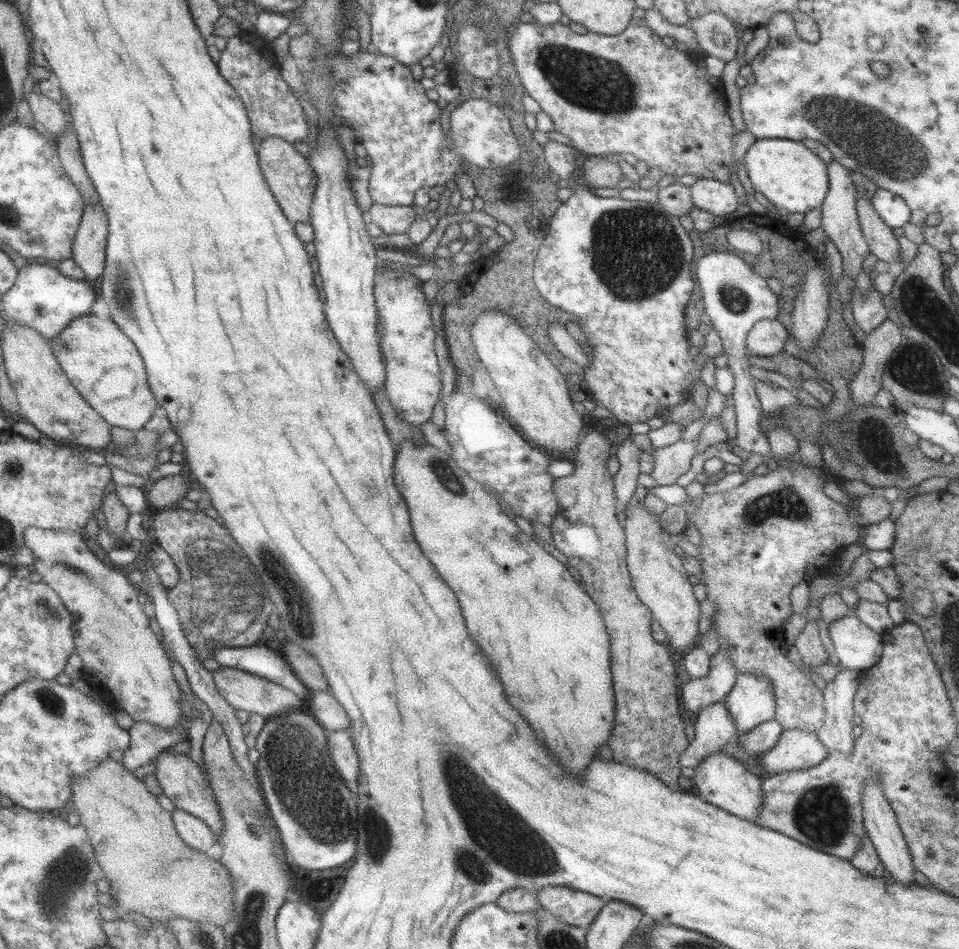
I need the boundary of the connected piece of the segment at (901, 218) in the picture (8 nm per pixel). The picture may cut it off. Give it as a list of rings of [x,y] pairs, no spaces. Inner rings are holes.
[[[878,187],[870,202],[882,221],[890,228],[903,228],[910,222],[912,212],[901,196]]]

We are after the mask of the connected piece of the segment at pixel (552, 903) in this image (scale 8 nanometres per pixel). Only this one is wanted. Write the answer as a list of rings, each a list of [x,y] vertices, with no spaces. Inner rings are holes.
[[[545,886],[538,892],[542,907],[572,926],[590,926],[605,905],[600,897],[565,886]]]

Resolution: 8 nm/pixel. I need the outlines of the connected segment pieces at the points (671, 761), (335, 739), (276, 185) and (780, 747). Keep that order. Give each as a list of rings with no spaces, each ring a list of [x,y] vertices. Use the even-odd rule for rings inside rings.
[[[590,430],[585,437],[580,440],[579,445],[575,451],[575,469],[572,474],[569,474],[565,477],[555,478],[553,480],[552,490],[556,499],[558,499],[559,509],[557,510],[556,516],[551,522],[549,529],[551,530],[553,545],[563,552],[566,555],[568,563],[574,566],[576,570],[580,573],[581,576],[581,587],[592,597],[592,600],[599,605],[599,611],[601,612],[602,618],[604,619],[610,641],[610,660],[611,660],[611,671],[612,671],[612,683],[614,683],[614,703],[616,703],[616,722],[614,722],[614,728],[612,728],[612,734],[608,737],[608,747],[612,749],[613,757],[622,762],[622,764],[630,764],[630,766],[636,766],[653,774],[655,777],[658,777],[664,784],[667,784],[670,788],[673,788],[675,791],[681,790],[680,785],[678,784],[678,778],[680,778],[680,754],[684,753],[688,749],[689,742],[685,734],[685,724],[686,718],[684,718],[683,708],[680,702],[680,687],[676,684],[676,665],[674,665],[675,660],[677,659],[672,649],[666,646],[666,643],[660,644],[655,641],[653,637],[653,632],[651,629],[651,624],[653,623],[654,616],[652,611],[646,606],[637,595],[633,585],[633,578],[631,577],[630,571],[627,567],[627,546],[625,543],[625,530],[620,526],[620,522],[616,517],[616,494],[615,484],[613,475],[608,471],[608,461],[610,457],[613,456],[615,450],[614,441],[610,439],[609,436],[604,435],[598,430]]]
[[[349,730],[327,732],[328,748],[338,774],[352,792],[358,792],[359,758]]]
[[[277,136],[263,139],[258,146],[257,155],[269,189],[276,197],[276,201],[286,218],[294,224],[310,224],[310,207],[312,207],[317,180],[308,159],[296,151],[293,143]]]
[[[800,730],[782,732],[776,746],[759,755],[758,773],[765,777],[818,766],[828,758],[830,752],[817,735]]]

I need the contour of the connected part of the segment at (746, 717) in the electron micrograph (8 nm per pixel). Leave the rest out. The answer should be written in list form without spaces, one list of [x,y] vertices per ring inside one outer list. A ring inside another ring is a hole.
[[[737,673],[736,684],[724,700],[726,710],[736,722],[736,735],[746,735],[752,728],[775,719],[774,687],[762,673]]]

